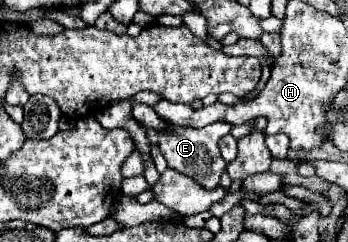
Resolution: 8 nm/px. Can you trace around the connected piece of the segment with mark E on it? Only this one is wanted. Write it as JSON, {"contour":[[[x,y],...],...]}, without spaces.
{"contour":[[[225,122],[209,124],[205,128],[171,128],[171,132],[165,132],[165,134],[159,134],[157,130],[147,128],[149,140],[159,144],[159,148],[161,148],[167,164],[171,168],[187,174],[199,186],[203,186],[207,190],[213,190],[213,188],[219,186],[221,174],[227,168],[227,162],[221,158],[217,142],[219,142],[219,138],[223,138],[225,134],[229,134],[229,130],[231,130],[231,124],[225,124]]]}

